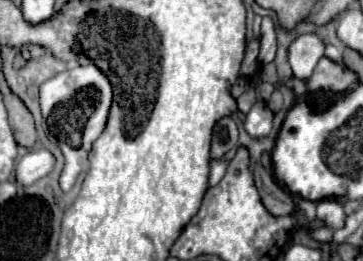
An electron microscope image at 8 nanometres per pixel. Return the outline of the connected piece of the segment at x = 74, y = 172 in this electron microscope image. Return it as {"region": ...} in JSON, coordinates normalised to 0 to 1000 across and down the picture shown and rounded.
{"region":[[[212,249],[113,326],[118,487],[135,494],[135,517],[152,517],[163,533],[163,563],[179,594],[179,648],[163,678],[163,709],[174,732],[190,732],[212,693],[218,663],[240,640],[251,548],[289,494],[306,395],[311,333],[300,326],[300,303],[278,280],[278,264],[267,264],[262,249]]]}

